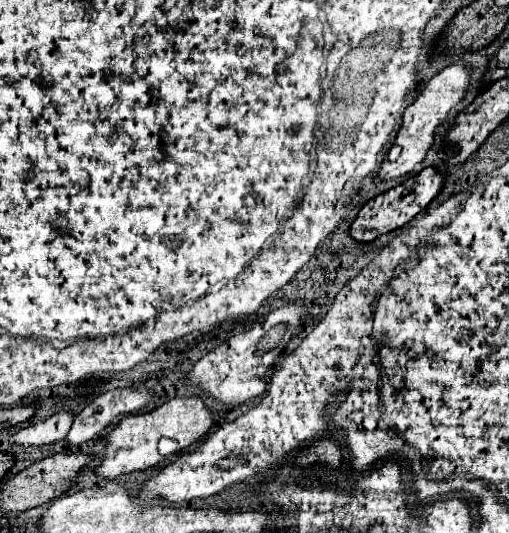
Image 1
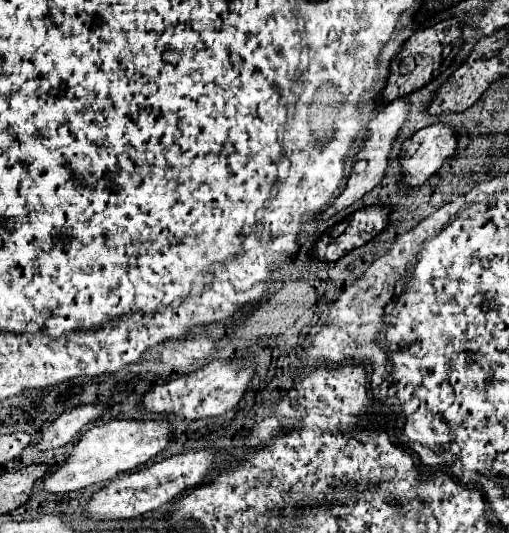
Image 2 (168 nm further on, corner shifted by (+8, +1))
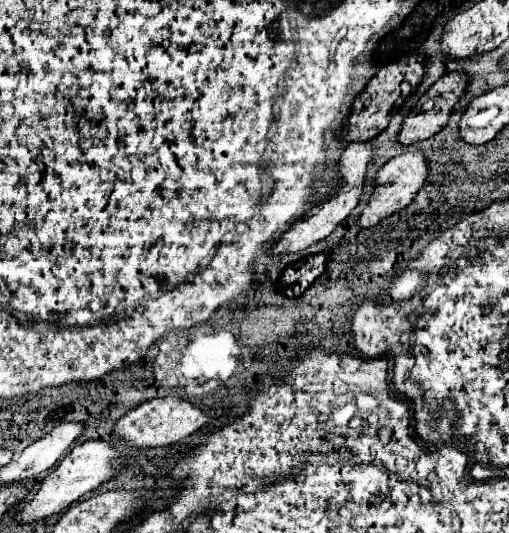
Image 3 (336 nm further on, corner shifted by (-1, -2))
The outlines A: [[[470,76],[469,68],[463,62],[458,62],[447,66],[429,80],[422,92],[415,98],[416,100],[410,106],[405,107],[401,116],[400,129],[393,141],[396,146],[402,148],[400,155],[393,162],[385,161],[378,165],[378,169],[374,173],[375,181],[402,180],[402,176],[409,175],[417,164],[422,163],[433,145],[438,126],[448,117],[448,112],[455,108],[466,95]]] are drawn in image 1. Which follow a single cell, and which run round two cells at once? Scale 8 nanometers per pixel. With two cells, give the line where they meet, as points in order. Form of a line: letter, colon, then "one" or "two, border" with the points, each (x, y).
A: one

